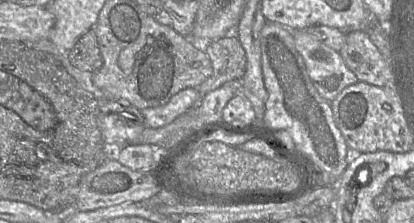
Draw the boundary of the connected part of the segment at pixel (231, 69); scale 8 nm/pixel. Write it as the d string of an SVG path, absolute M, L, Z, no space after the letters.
M233 34L202 44L205 53L212 64L212 75L198 88L198 100L193 108L209 92L219 88L224 83L232 80L240 81L246 71L246 54L237 38Z

